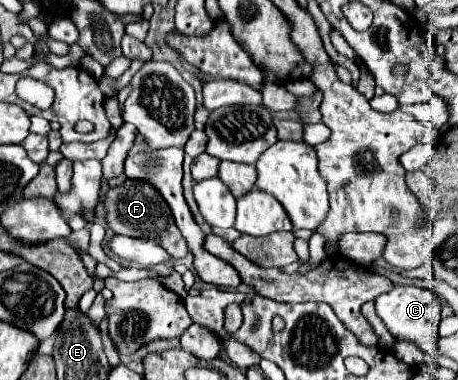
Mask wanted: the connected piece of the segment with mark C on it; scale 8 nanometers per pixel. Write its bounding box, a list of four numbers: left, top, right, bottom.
[375,286,441,356]

